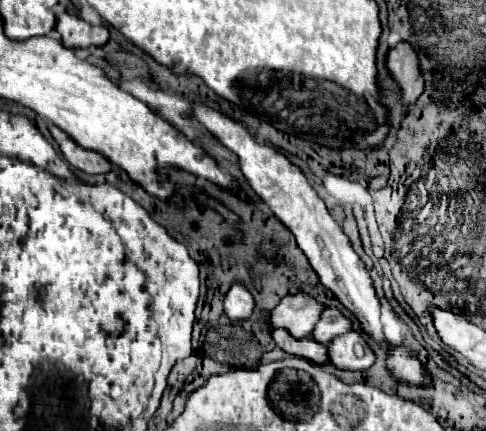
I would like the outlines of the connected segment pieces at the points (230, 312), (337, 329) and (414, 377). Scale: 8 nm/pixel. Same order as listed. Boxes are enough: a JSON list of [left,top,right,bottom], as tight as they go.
[[224,280,254,320],[312,308,352,344],[388,346,426,384]]

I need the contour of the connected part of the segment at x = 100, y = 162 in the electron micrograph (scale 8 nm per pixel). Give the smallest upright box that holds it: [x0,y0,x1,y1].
[50,126,110,174]

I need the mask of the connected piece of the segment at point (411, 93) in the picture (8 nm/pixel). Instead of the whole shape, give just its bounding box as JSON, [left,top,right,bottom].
[388,42,424,104]

